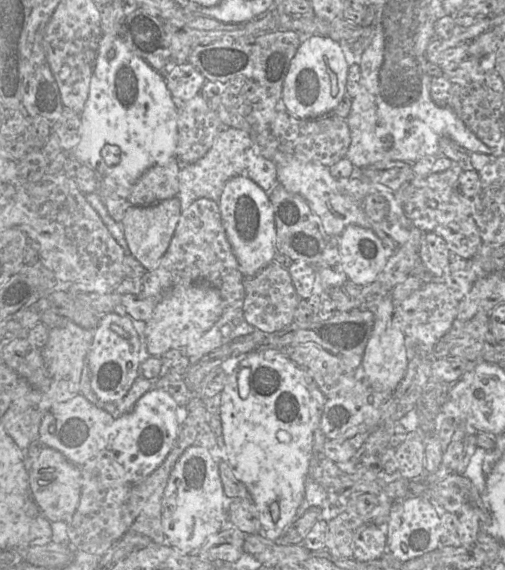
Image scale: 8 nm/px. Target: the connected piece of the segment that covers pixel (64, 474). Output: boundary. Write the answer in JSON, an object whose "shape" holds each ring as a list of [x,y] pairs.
{"shape":[[[45,446],[34,460],[28,471],[28,482],[31,496],[42,514],[52,523],[68,523],[75,513],[81,496],[81,467],[71,463],[61,452]]]}

